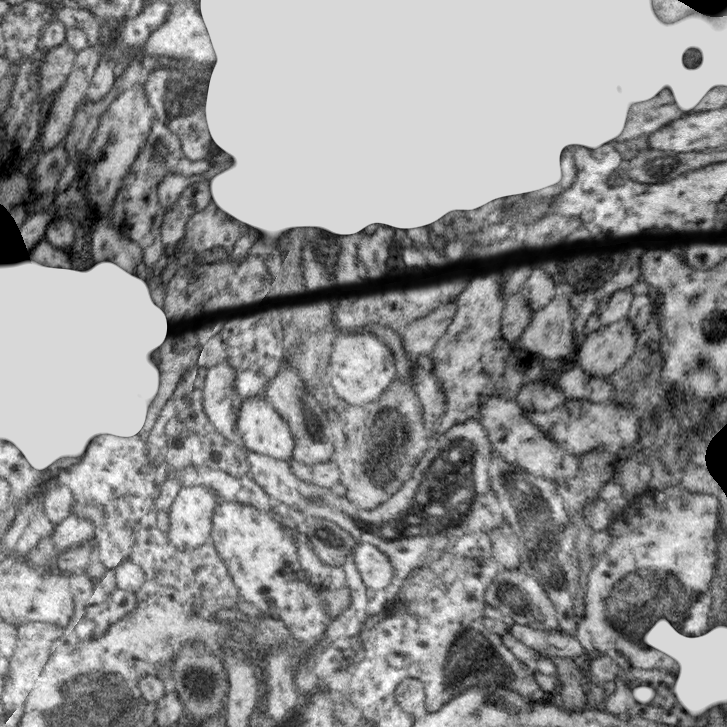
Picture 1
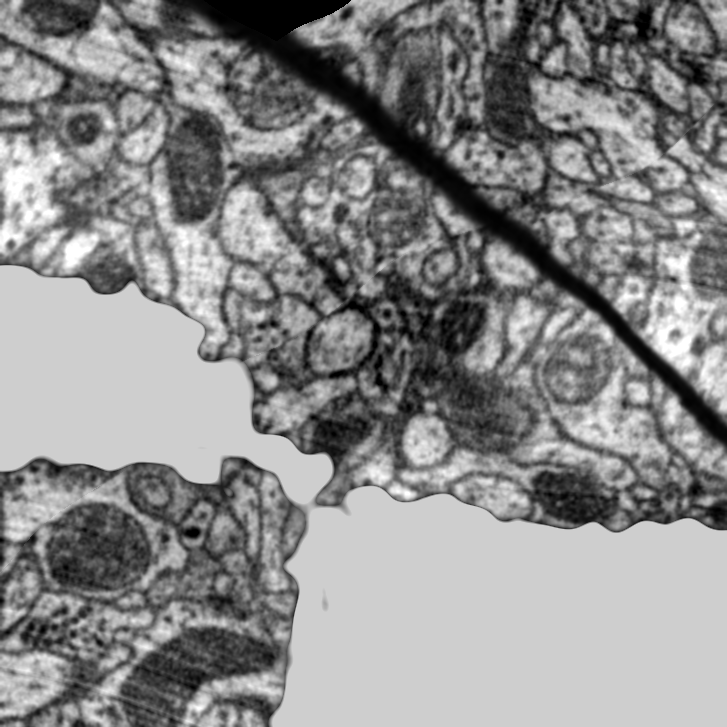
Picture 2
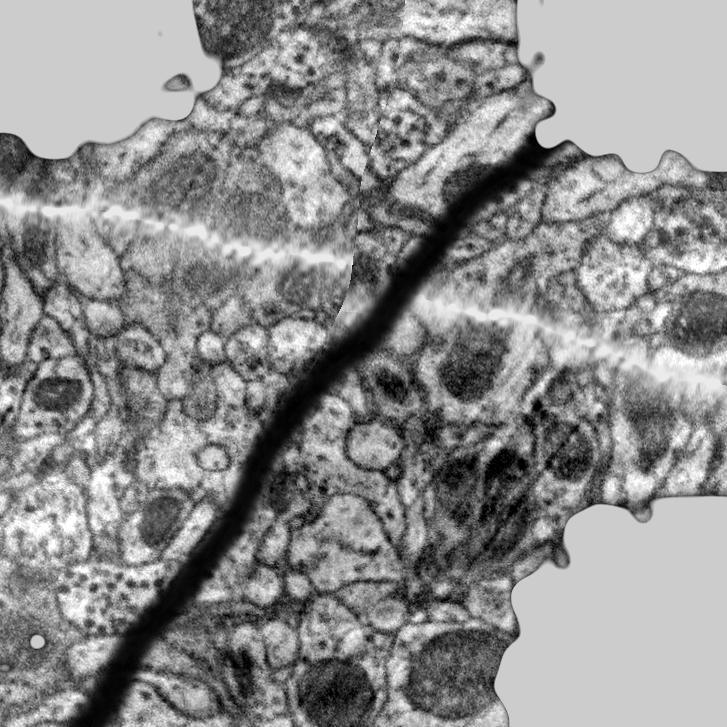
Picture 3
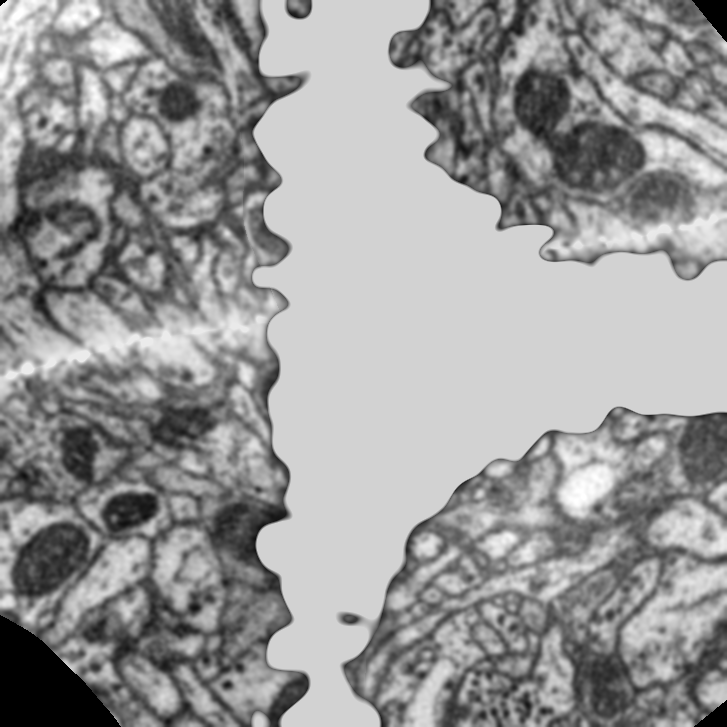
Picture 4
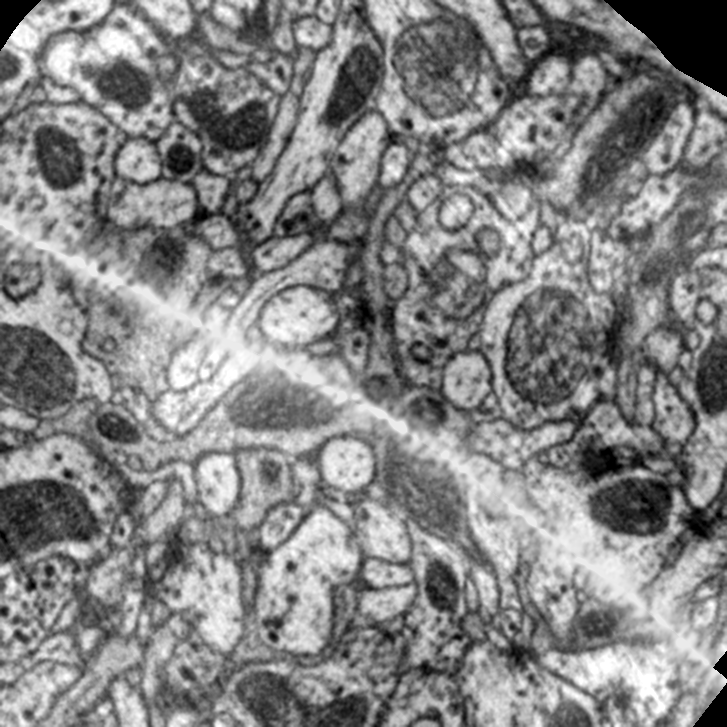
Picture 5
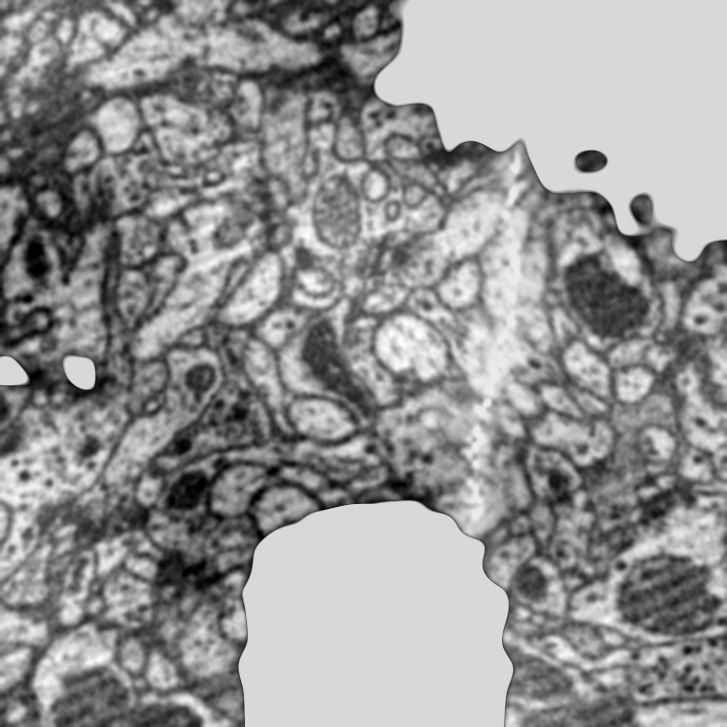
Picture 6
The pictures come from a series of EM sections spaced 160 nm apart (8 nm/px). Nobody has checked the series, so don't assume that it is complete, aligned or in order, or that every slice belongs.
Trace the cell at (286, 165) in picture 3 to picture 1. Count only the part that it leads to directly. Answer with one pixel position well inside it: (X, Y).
(372, 564)

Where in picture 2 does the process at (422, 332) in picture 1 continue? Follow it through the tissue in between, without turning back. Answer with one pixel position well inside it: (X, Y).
(245, 277)

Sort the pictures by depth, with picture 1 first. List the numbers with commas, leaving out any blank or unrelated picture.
1, 6, 2, 5, 4, 3

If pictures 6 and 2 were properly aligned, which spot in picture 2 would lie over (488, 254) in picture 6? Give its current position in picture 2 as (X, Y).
(229, 276)

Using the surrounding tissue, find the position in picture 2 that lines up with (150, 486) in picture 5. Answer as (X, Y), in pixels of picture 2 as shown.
(255, 590)

